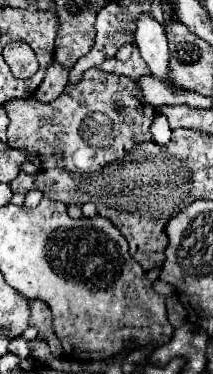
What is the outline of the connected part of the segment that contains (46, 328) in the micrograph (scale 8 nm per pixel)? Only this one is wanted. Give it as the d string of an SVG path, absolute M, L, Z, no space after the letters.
M29 300L29 310L31 310L31 318L29 318L29 326L35 326L39 330L37 340L45 342L51 350L51 354L55 358L59 358L63 354L61 342L53 332L53 324L51 324L51 310L43 300Z

